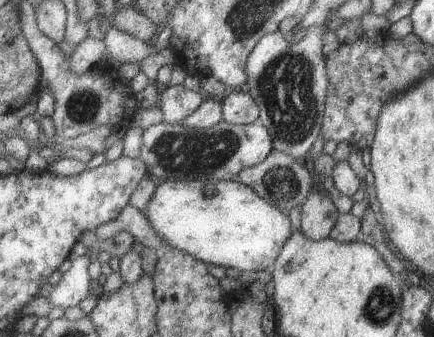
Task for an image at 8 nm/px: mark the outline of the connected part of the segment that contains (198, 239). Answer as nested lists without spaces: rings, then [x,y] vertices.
[[[165,179],[149,200],[144,214],[166,244],[195,256],[198,260],[224,268],[237,268],[239,272],[262,270],[273,266],[282,245],[289,240],[294,229],[288,216],[277,207],[262,200],[250,187],[236,181],[172,181]]]

